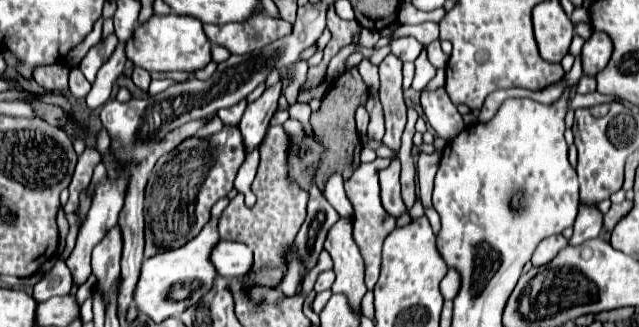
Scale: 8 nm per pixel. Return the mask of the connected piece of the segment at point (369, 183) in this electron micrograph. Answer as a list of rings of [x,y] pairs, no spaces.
[[[376,158],[374,162],[362,162],[354,174],[344,182],[344,190],[348,200],[354,206],[354,218],[352,218],[352,236],[356,246],[360,248],[360,254],[366,264],[366,288],[372,290],[378,274],[380,274],[380,252],[382,252],[382,242],[384,238],[396,228],[396,218],[392,218],[382,202],[380,202],[380,184],[378,184],[378,172],[386,168],[394,158]]]

